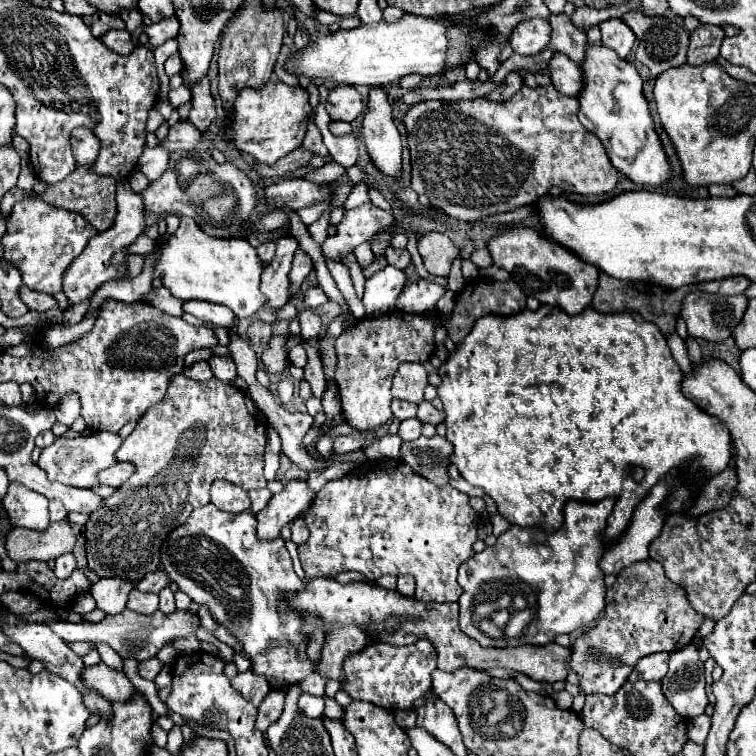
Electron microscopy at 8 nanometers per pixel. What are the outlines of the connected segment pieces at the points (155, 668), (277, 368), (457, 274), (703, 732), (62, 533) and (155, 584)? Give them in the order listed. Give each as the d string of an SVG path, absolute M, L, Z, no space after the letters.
M156 657L138 663L138 675L140 675L142 679L148 679L148 681L152 681L160 669L162 669L162 663L160 663Z
M272 337L270 341L270 347L264 351L262 355L262 363L264 367L268 369L268 373L282 373L286 369L286 351L284 351L284 343L286 343L286 337Z
M456 259L452 263L452 269L450 269L450 275L448 275L448 283L450 283L450 289L454 293L460 293L460 289L464 287L464 277L462 277L462 269L460 269L460 259Z
M700 715L688 723L688 737L694 739L694 743L704 745L708 731L710 731L710 717L708 715Z
M68 521L50 523L46 531L14 527L6 537L8 557L16 563L30 559L38 559L38 561L56 559L64 553L70 553L74 545L76 545L76 535Z
M154 571L154 573L148 573L144 579L140 579L136 589L150 591L150 593L160 593L168 583L170 583L170 577L168 577L166 571Z

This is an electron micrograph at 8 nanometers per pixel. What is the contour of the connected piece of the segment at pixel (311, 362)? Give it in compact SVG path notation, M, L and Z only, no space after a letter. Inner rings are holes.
M304 343L304 349L308 353L308 363L304 367L304 379L310 383L312 387L312 397L320 399L324 389L326 389L326 379L324 379L324 369L322 369L322 359L318 349L314 349L312 345Z

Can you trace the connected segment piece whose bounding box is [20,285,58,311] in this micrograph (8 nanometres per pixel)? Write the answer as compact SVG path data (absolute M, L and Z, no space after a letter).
M26 285L20 287L20 299L34 311L48 311L52 307L56 307L56 299L50 297L50 295L42 295L42 293L36 293L36 291L30 291Z

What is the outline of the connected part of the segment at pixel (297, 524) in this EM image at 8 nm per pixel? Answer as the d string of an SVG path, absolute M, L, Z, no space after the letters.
M294 519L294 523L292 523L292 541L296 543L296 545L300 545L300 543L306 543L308 541L308 527L306 527L306 523L302 521L302 519Z

